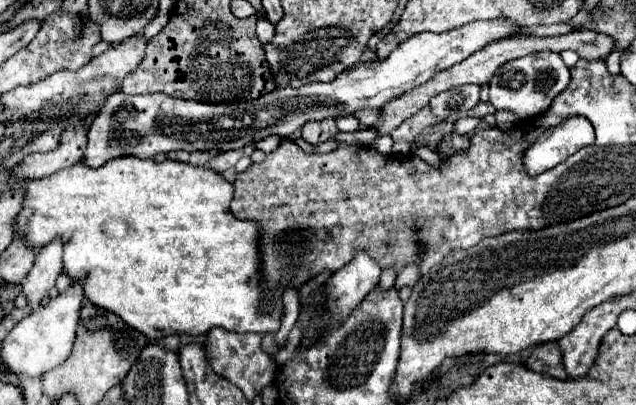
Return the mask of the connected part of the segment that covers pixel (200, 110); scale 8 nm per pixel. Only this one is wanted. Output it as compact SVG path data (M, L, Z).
M492 20L492 22L474 22L474 24L466 24L464 28L458 30L450 30L450 32L442 32L442 34L430 34L430 32L422 32L412 36L410 40L402 42L388 58L384 60L374 60L374 62L366 62L360 64L354 70L346 70L342 74L338 74L332 82L322 84L322 82L314 82L308 86L302 86L298 90L294 88L280 88L280 90L272 90L266 96L260 96L258 100L250 100L250 102L240 102L240 104L204 104L204 102L196 102L196 100L182 100L182 98L172 98L166 94L144 94L144 96L130 96L124 92L116 92L112 94L104 108L98 112L94 124L90 126L88 132L88 146L84 152L84 164L98 168L100 164L118 158L118 156L138 156L138 158L152 158L160 152L172 152L172 150L238 150L254 140L266 138L266 136L290 136L294 130L302 128L302 124L310 122L310 120L326 120L326 118L340 118L340 116L352 116L358 110L364 108L376 108L382 110L386 104L390 104L392 100L396 100L400 94L410 92L414 88L418 88L420 84L424 84L426 80L430 80L436 72L446 70L450 66L454 66L456 62L468 58L470 54L482 50L486 44L500 40L500 38L508 38L516 32L516 26L508 24L508 22L500 22L500 20Z

